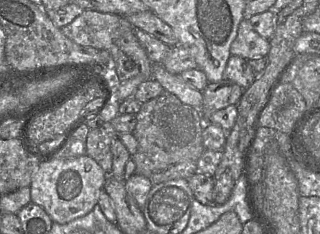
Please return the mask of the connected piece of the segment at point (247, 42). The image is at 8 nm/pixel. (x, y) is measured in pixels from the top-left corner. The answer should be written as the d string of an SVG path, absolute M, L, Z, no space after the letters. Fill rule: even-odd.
M243 19L237 36L231 44L230 53L246 60L266 57L270 50L269 40L261 37L251 26L248 19Z

